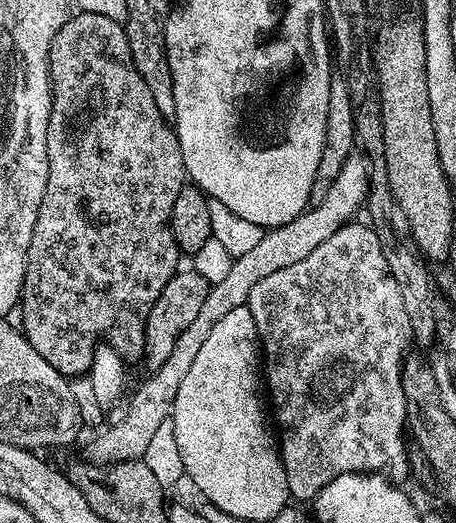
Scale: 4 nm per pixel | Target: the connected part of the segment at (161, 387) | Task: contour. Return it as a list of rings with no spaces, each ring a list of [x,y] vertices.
[[[351,154],[344,162],[344,166],[340,166],[340,174],[336,174],[328,194],[324,194],[324,202],[303,211],[302,215],[292,222],[264,231],[260,242],[248,254],[233,257],[231,270],[220,282],[209,285],[209,292],[200,314],[176,338],[176,346],[164,364],[147,375],[147,380],[135,390],[130,405],[125,405],[122,419],[113,421],[109,425],[111,428],[99,440],[94,440],[87,446],[85,459],[89,463],[109,466],[125,460],[143,459],[160,423],[171,418],[176,402],[176,390],[180,390],[180,382],[184,382],[188,369],[192,367],[200,346],[204,346],[212,326],[216,326],[216,322],[220,322],[220,318],[224,318],[228,310],[243,307],[249,301],[252,286],[256,286],[260,278],[268,278],[268,274],[276,274],[276,270],[284,270],[284,266],[292,266],[295,262],[308,258],[308,254],[312,254],[316,246],[328,242],[328,238],[332,238],[336,230],[340,230],[357,217],[354,215],[357,214],[358,207],[361,209],[367,203],[369,168],[370,165],[367,164],[364,155]]]

